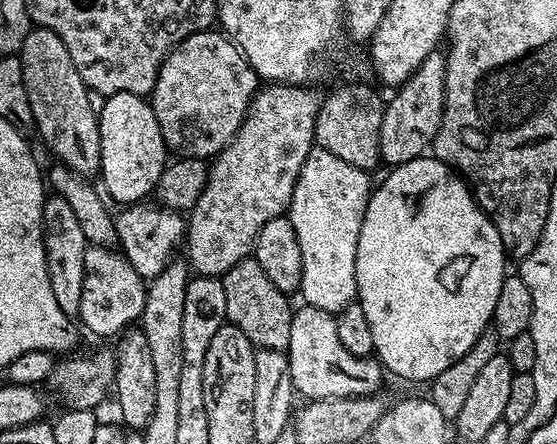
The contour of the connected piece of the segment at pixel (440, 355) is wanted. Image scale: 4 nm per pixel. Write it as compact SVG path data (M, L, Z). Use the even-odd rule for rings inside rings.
M423 155L403 165L395 165L389 172L390 174L379 185L377 182L376 188L370 194L368 207L364 211L364 223L360 227L360 239L356 247L356 287L358 288L356 301L361 305L364 315L368 315L368 324L372 326L374 332L372 341L377 360L389 372L391 369L396 376L403 377L406 381L426 383L436 375L440 375L444 367L456 363L456 359L460 359L460 355L464 355L464 351L468 351L468 347L472 347L472 343L476 343L476 339L480 339L482 332L488 328L488 319L492 318L493 312L496 311L500 287L508 274L506 268L508 254L489 215L475 201L469 184L437 157Z

